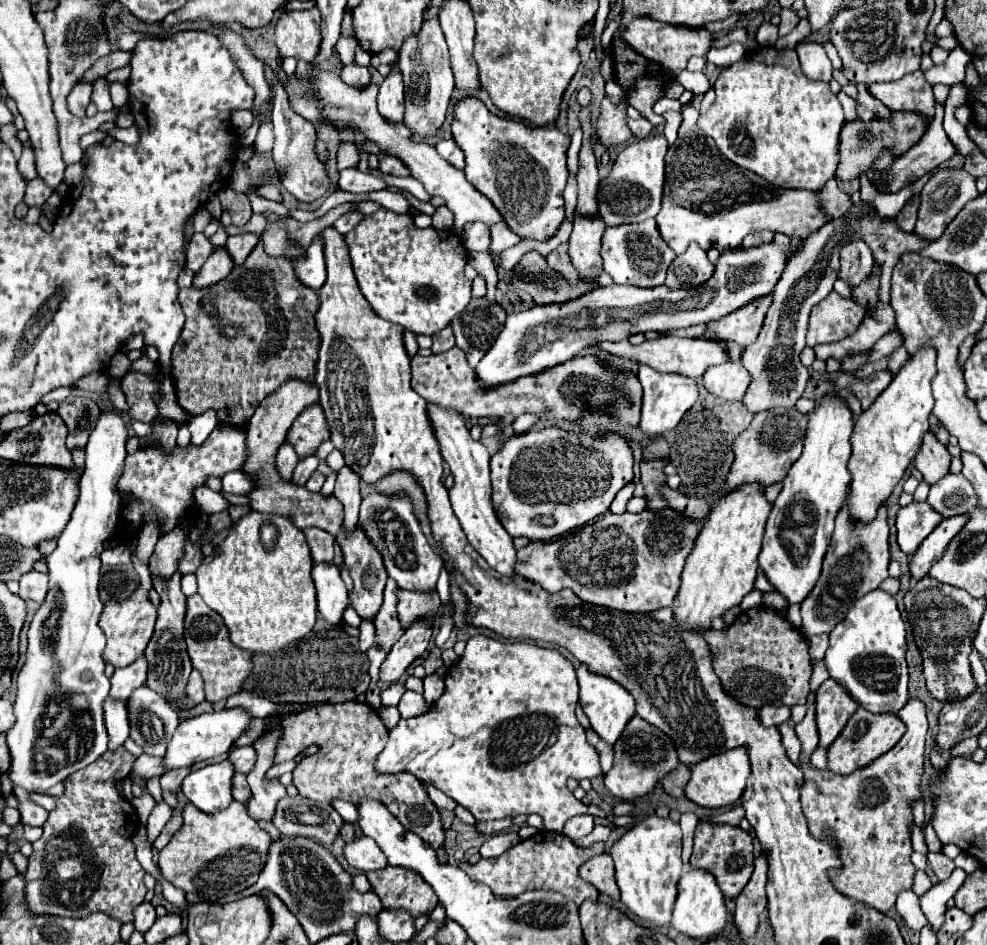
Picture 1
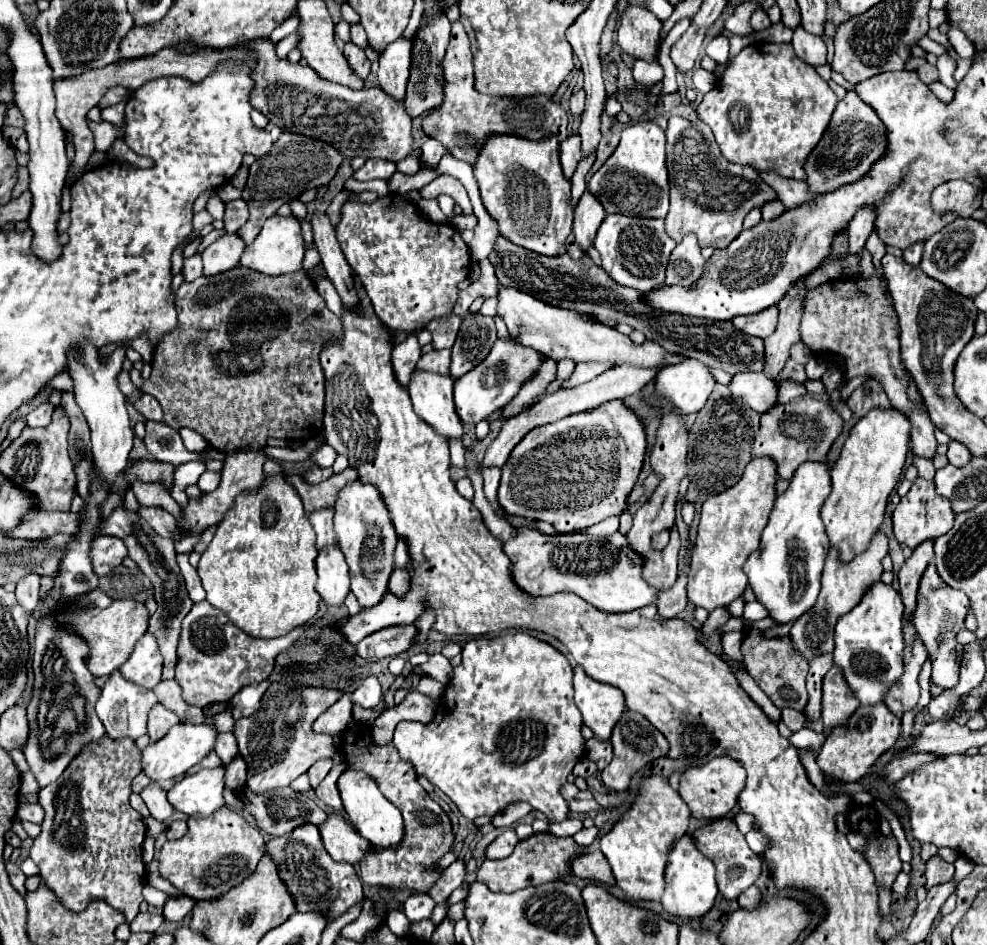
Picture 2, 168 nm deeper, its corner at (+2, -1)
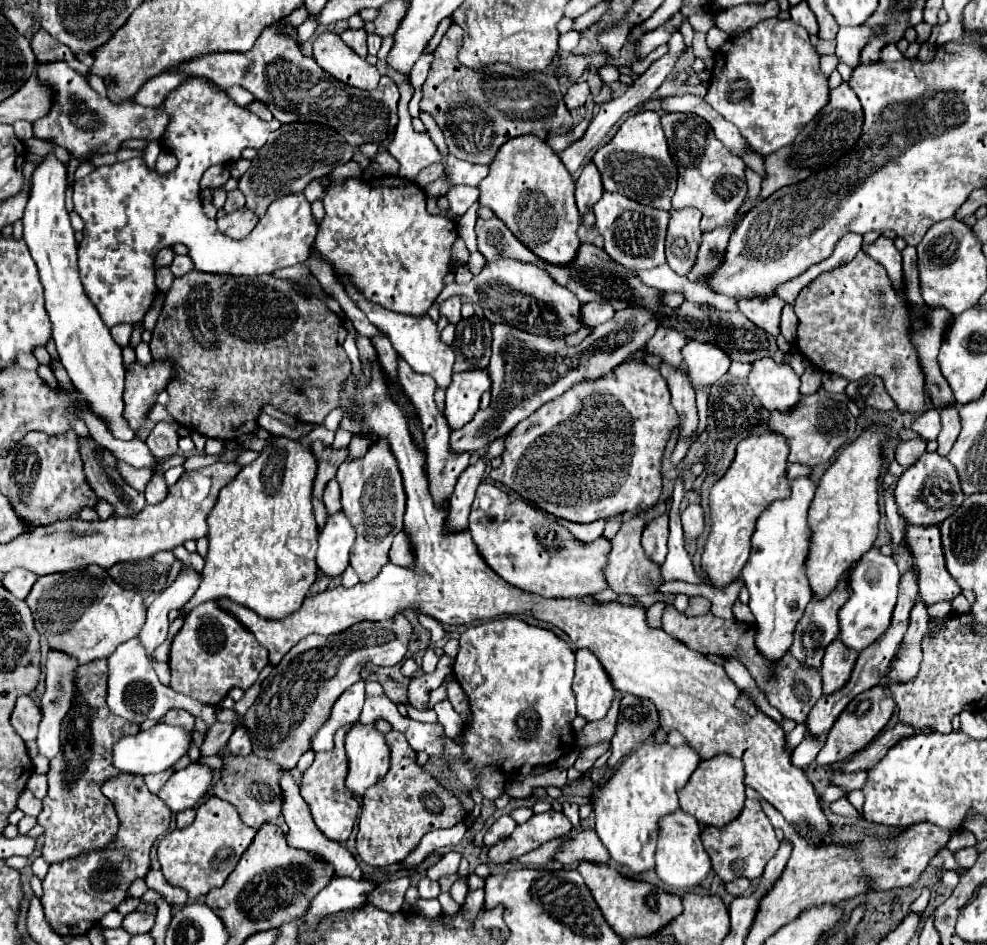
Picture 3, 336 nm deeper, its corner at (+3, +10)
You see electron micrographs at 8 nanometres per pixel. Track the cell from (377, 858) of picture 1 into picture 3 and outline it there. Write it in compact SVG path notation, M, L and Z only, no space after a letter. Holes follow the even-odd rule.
M350 724L338 728L338 732L334 736L336 750L316 752L316 760L304 772L304 778L302 778L302 784L300 784L300 794L308 802L316 826L320 828L320 832L326 838L330 838L334 842L346 842L348 840L348 836L354 828L358 810L360 810L360 802L344 786L344 778L346 778L346 770L348 770L348 760L346 760L346 754L344 754L344 738L350 732L350 728L352 728Z

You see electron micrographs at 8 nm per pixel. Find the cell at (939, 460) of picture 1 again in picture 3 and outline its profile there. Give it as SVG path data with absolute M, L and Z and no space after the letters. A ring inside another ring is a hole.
M860 250L852 262L820 274L796 298L796 348L820 370L840 374L850 382L866 374L880 376L896 408L920 416L926 408L924 374L908 340L908 316L904 308L884 266Z

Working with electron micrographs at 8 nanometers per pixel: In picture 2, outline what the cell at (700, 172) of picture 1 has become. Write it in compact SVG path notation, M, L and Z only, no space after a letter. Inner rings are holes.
M671 117L665 135L671 183L671 209L665 219L665 229L677 243L685 233L693 231L699 237L701 247L727 247L741 233L745 215L753 207L761 207L763 203L775 199L775 191L759 179L755 169L729 163L705 123Z

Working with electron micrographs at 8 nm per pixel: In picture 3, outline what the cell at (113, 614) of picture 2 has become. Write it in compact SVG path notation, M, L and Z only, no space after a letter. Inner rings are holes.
M98 566L38 578L26 604L32 608L36 630L46 636L50 648L78 658L80 664L108 658L122 642L140 632L146 616L144 596L120 588L106 570Z

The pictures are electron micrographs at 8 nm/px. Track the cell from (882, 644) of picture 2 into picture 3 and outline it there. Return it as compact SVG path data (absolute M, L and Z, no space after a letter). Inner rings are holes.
M878 548L868 550L850 572L848 584L850 584L850 598L838 612L840 622L840 636L850 650L862 652L870 644L874 644L890 626L892 612L896 606L896 592L898 592L898 580L900 572L892 560L892 556L884 556Z

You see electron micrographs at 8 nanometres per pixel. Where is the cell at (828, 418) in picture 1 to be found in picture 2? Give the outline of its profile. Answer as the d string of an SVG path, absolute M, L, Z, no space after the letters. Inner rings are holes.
M803 463L793 475L789 489L777 497L769 525L761 535L761 545L745 563L745 573L757 601L777 625L797 621L817 601L823 561L829 551L829 539L819 511L829 491L829 467L825 463Z

